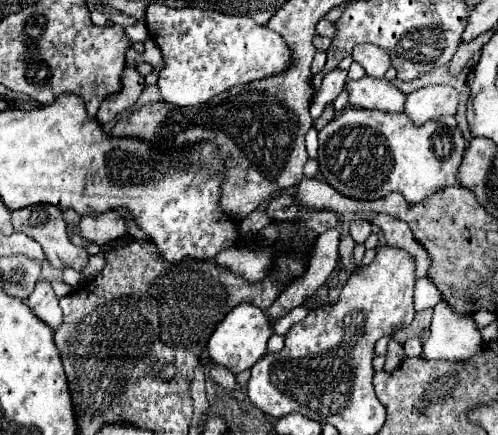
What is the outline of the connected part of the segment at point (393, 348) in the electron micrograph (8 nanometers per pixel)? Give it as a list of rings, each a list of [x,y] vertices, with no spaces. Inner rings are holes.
[[[390,340],[390,344],[388,344],[388,354],[386,354],[386,364],[384,364],[384,370],[386,370],[386,372],[390,372],[390,370],[398,368],[402,360],[404,360],[404,348],[402,348],[402,344],[400,344],[400,342],[396,342],[396,340]]]

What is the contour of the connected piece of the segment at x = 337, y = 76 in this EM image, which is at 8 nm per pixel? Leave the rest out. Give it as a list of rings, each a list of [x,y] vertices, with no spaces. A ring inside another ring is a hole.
[[[336,68],[336,70],[332,70],[332,72],[328,72],[328,74],[324,76],[322,86],[316,90],[316,94],[312,96],[312,102],[310,102],[310,116],[312,116],[314,120],[322,114],[324,106],[330,104],[330,102],[334,102],[336,96],[342,92],[344,82],[346,82],[346,74],[348,74],[348,72]]]

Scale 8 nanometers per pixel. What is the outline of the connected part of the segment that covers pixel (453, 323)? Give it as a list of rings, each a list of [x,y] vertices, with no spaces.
[[[448,302],[434,306],[432,334],[424,344],[424,358],[430,360],[468,360],[482,344],[482,336],[474,324],[472,314],[454,312]]]

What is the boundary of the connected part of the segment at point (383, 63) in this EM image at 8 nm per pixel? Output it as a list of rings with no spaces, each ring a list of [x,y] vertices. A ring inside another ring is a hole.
[[[356,44],[352,50],[352,58],[366,70],[372,78],[382,78],[384,72],[390,68],[390,58],[382,48],[376,48],[372,44]]]

